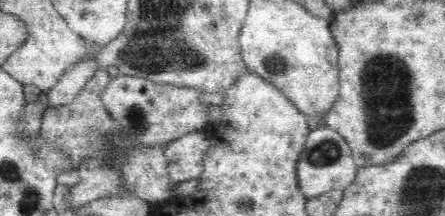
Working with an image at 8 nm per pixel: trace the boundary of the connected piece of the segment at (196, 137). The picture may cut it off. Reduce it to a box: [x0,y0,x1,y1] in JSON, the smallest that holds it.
[165,132,212,183]

